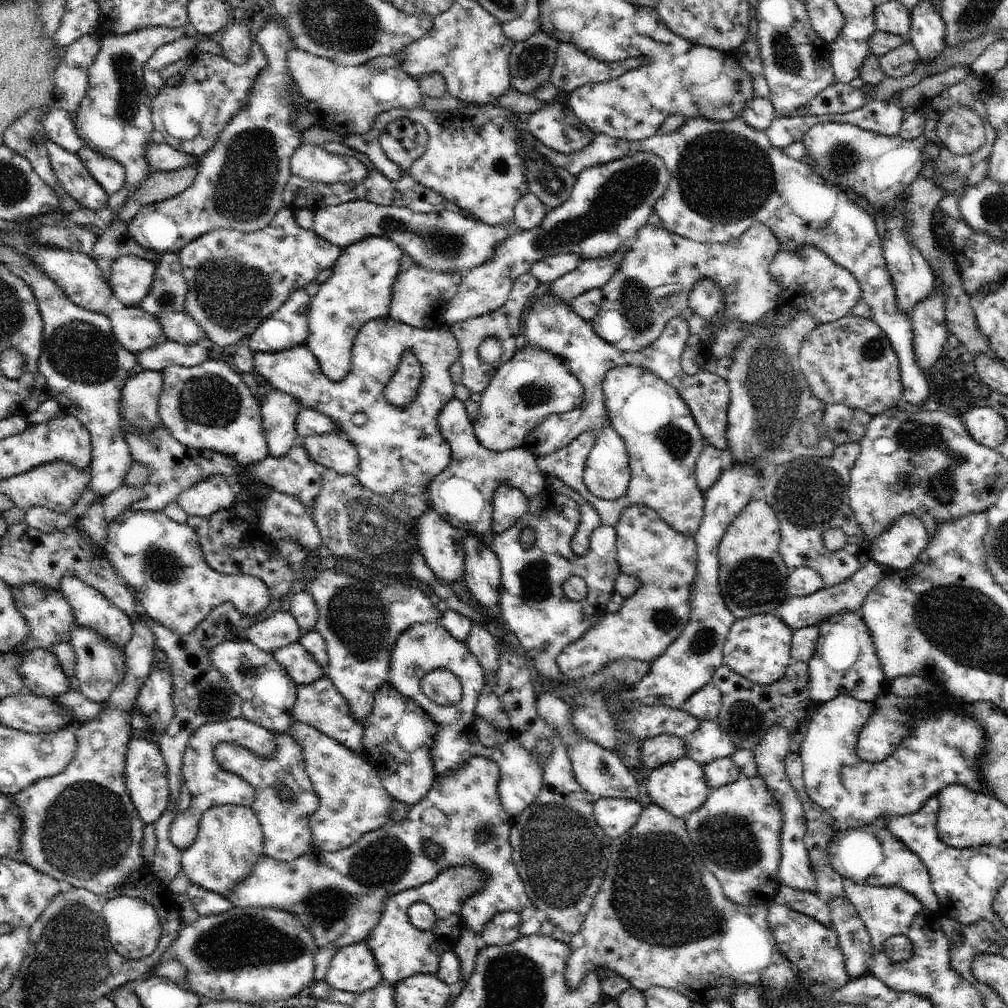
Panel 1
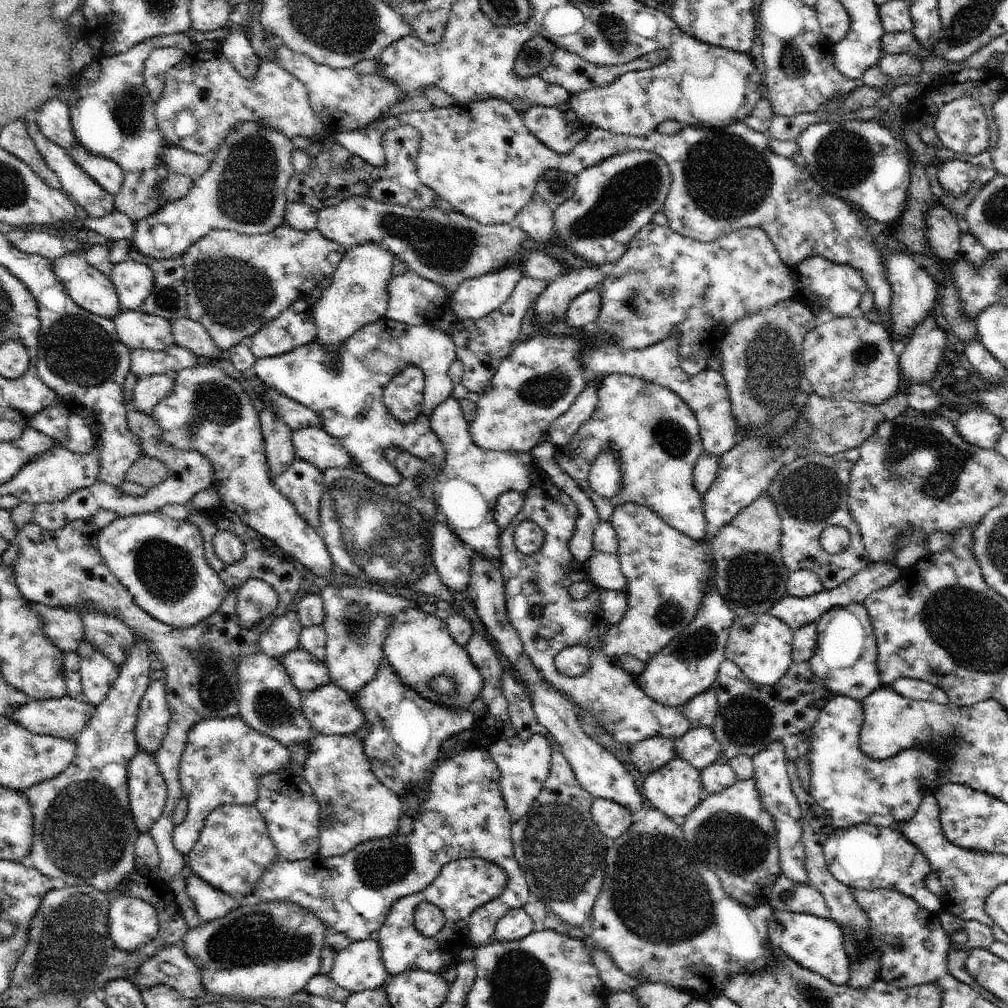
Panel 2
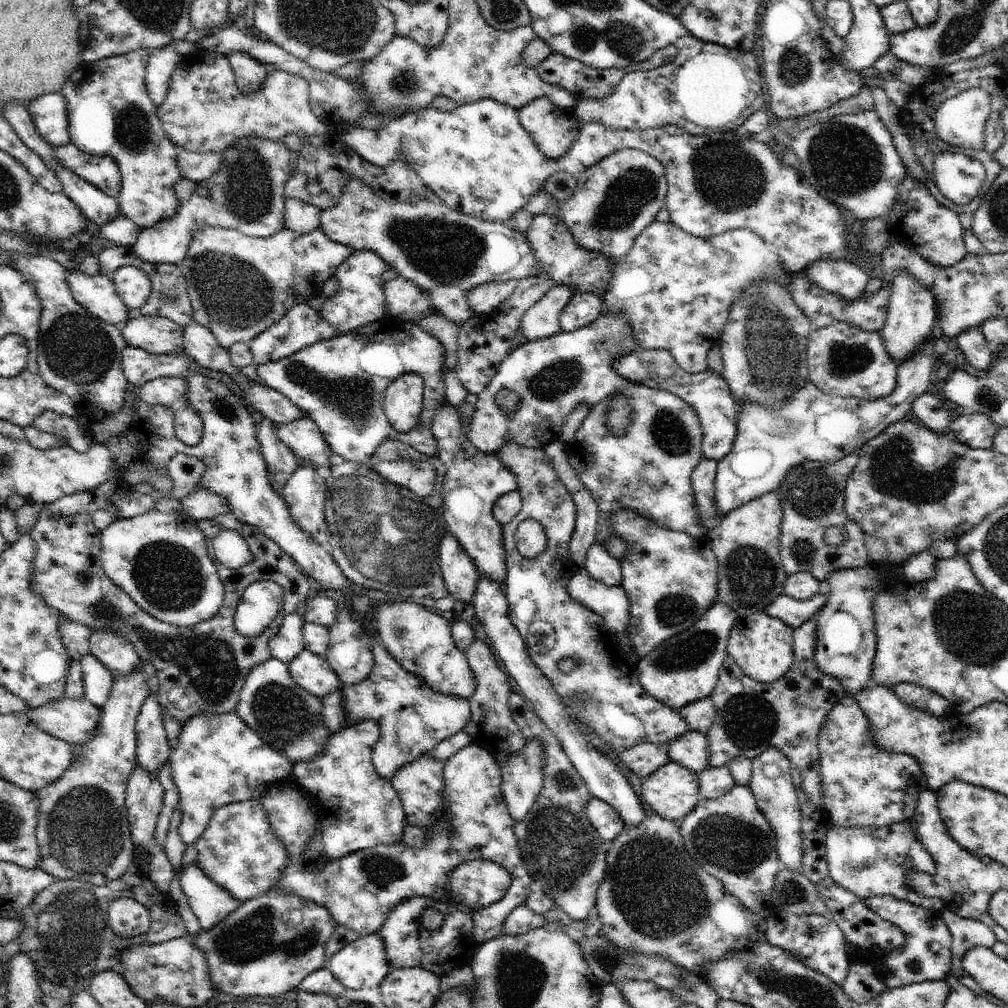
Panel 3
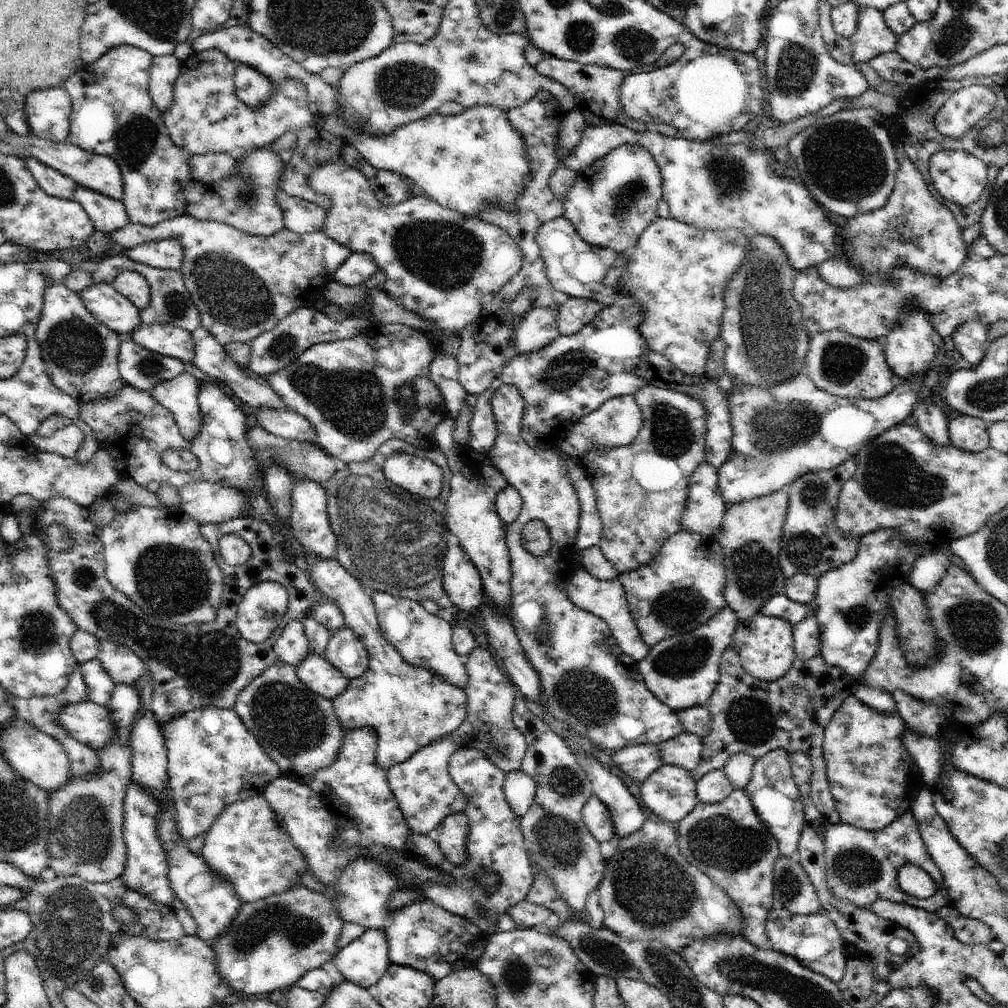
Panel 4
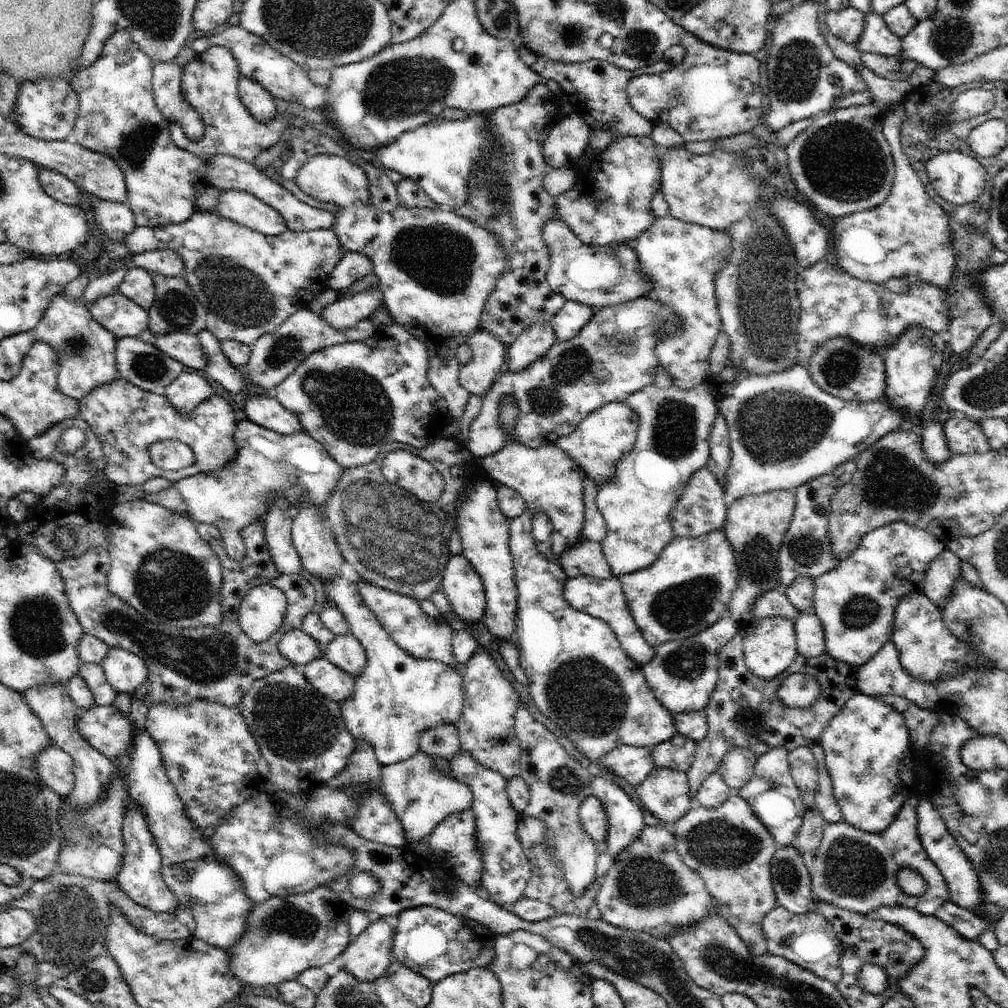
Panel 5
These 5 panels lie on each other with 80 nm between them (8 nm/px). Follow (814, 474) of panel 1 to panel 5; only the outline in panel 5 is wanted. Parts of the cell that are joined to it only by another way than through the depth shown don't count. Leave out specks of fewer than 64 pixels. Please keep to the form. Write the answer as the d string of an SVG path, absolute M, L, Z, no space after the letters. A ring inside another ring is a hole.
M852 457L848 462L841 464L830 474L823 474L795 489L796 504L793 519L784 538L782 538L782 544L779 550L778 568L781 584L780 590L790 586L790 583L795 578L810 577L815 579L838 566L840 561L831 551L829 543L829 506L831 496L853 477L856 469L857 457Z

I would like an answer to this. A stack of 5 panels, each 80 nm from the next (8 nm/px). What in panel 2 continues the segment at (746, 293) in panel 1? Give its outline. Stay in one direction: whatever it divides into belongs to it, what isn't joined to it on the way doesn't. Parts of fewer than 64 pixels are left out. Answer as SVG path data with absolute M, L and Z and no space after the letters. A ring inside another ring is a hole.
M652 222L640 229L639 233L635 234L630 245L626 249L624 256L612 266L610 274L603 280L599 287L601 293L601 311L599 317L591 325L586 325L586 331L600 331L606 333L620 349L640 349L651 347L658 344L667 338L679 337L679 364L684 372L690 376L694 376L707 368L707 362L714 351L718 350L718 343L721 334L727 331L729 326L732 326L737 320L743 319L750 313L755 313L760 309L772 306L775 302L783 301L794 296L795 282L791 276L789 266L780 258L776 247L773 245L771 238L765 233L765 230L758 228L742 227L724 236L718 237L713 241L699 241L692 237L685 237L673 231L670 227L656 225Z

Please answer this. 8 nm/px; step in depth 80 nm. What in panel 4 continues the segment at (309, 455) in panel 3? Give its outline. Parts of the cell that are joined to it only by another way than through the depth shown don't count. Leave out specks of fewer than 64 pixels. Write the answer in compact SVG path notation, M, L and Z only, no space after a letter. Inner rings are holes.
M256 407L253 411L257 424L268 432L285 439L316 443L317 432L301 414L272 407Z

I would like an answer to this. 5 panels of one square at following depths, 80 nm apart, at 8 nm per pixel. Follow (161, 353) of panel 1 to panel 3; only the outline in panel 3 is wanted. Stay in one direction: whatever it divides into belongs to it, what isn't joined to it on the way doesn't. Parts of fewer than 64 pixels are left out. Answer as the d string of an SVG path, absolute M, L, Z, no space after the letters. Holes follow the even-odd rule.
M126 345L121 352L124 376L134 390L162 377L187 377L192 360L184 355L155 355Z

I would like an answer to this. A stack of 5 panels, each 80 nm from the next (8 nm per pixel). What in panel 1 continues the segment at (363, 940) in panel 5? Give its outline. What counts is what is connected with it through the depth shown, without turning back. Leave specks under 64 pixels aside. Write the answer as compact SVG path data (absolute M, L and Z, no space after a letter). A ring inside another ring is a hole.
M366 941L340 947L332 956L324 982L356 996L376 988L382 977Z

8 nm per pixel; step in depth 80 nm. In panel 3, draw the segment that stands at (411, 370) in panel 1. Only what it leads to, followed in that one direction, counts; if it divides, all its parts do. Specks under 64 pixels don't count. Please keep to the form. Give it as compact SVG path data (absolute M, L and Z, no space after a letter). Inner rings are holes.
M417 374L400 375L384 395L384 412L400 432L412 430L420 422L423 409L424 379Z

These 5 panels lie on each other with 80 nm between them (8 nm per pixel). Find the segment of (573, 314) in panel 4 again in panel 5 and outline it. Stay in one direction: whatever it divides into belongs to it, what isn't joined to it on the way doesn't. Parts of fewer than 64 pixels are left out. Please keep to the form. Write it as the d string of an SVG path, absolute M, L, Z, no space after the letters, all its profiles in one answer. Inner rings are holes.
M566 301L548 323L554 329L556 340L558 342L572 340L584 325L592 320L595 310L574 301Z

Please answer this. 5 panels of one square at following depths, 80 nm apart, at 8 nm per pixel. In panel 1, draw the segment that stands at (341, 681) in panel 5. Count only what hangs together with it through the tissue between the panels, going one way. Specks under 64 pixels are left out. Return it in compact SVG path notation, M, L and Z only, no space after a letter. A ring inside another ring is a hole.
M299 642L272 652L272 656L297 686L306 686L326 677L325 668L320 667Z

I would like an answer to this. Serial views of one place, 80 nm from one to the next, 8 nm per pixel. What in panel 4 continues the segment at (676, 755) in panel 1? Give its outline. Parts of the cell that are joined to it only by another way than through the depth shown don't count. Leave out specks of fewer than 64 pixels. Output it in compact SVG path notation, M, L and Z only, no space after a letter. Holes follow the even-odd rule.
M630 745L611 754L614 766L618 766L634 782L643 783L663 764L659 745Z

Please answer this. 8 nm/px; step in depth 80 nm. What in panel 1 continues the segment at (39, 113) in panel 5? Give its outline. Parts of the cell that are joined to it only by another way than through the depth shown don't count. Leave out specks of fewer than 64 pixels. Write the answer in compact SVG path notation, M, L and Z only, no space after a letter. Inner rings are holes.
M51 107L53 109L46 114L46 118L42 122L44 130L46 130L46 136L51 142L64 148L67 152L74 155L78 154L82 148L87 146L87 143L76 132L74 119L66 110Z

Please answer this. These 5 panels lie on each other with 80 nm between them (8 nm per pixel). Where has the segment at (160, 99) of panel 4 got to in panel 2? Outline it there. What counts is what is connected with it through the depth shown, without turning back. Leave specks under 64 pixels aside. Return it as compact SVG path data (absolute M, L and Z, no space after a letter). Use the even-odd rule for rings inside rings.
M156 47L143 62L143 77L150 98L157 104L162 98L166 73L186 54L180 47Z

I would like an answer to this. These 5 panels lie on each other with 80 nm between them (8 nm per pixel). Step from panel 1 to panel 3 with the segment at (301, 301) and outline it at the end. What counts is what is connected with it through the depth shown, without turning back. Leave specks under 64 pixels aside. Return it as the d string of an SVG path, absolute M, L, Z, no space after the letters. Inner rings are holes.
M298 303L294 305L278 322L275 322L270 328L261 332L256 338L253 338L248 344L253 354L252 364L257 366L263 365L268 360L276 362L289 356L295 352L309 347L318 341L337 337L341 332L329 325L320 312L310 307L307 303Z

